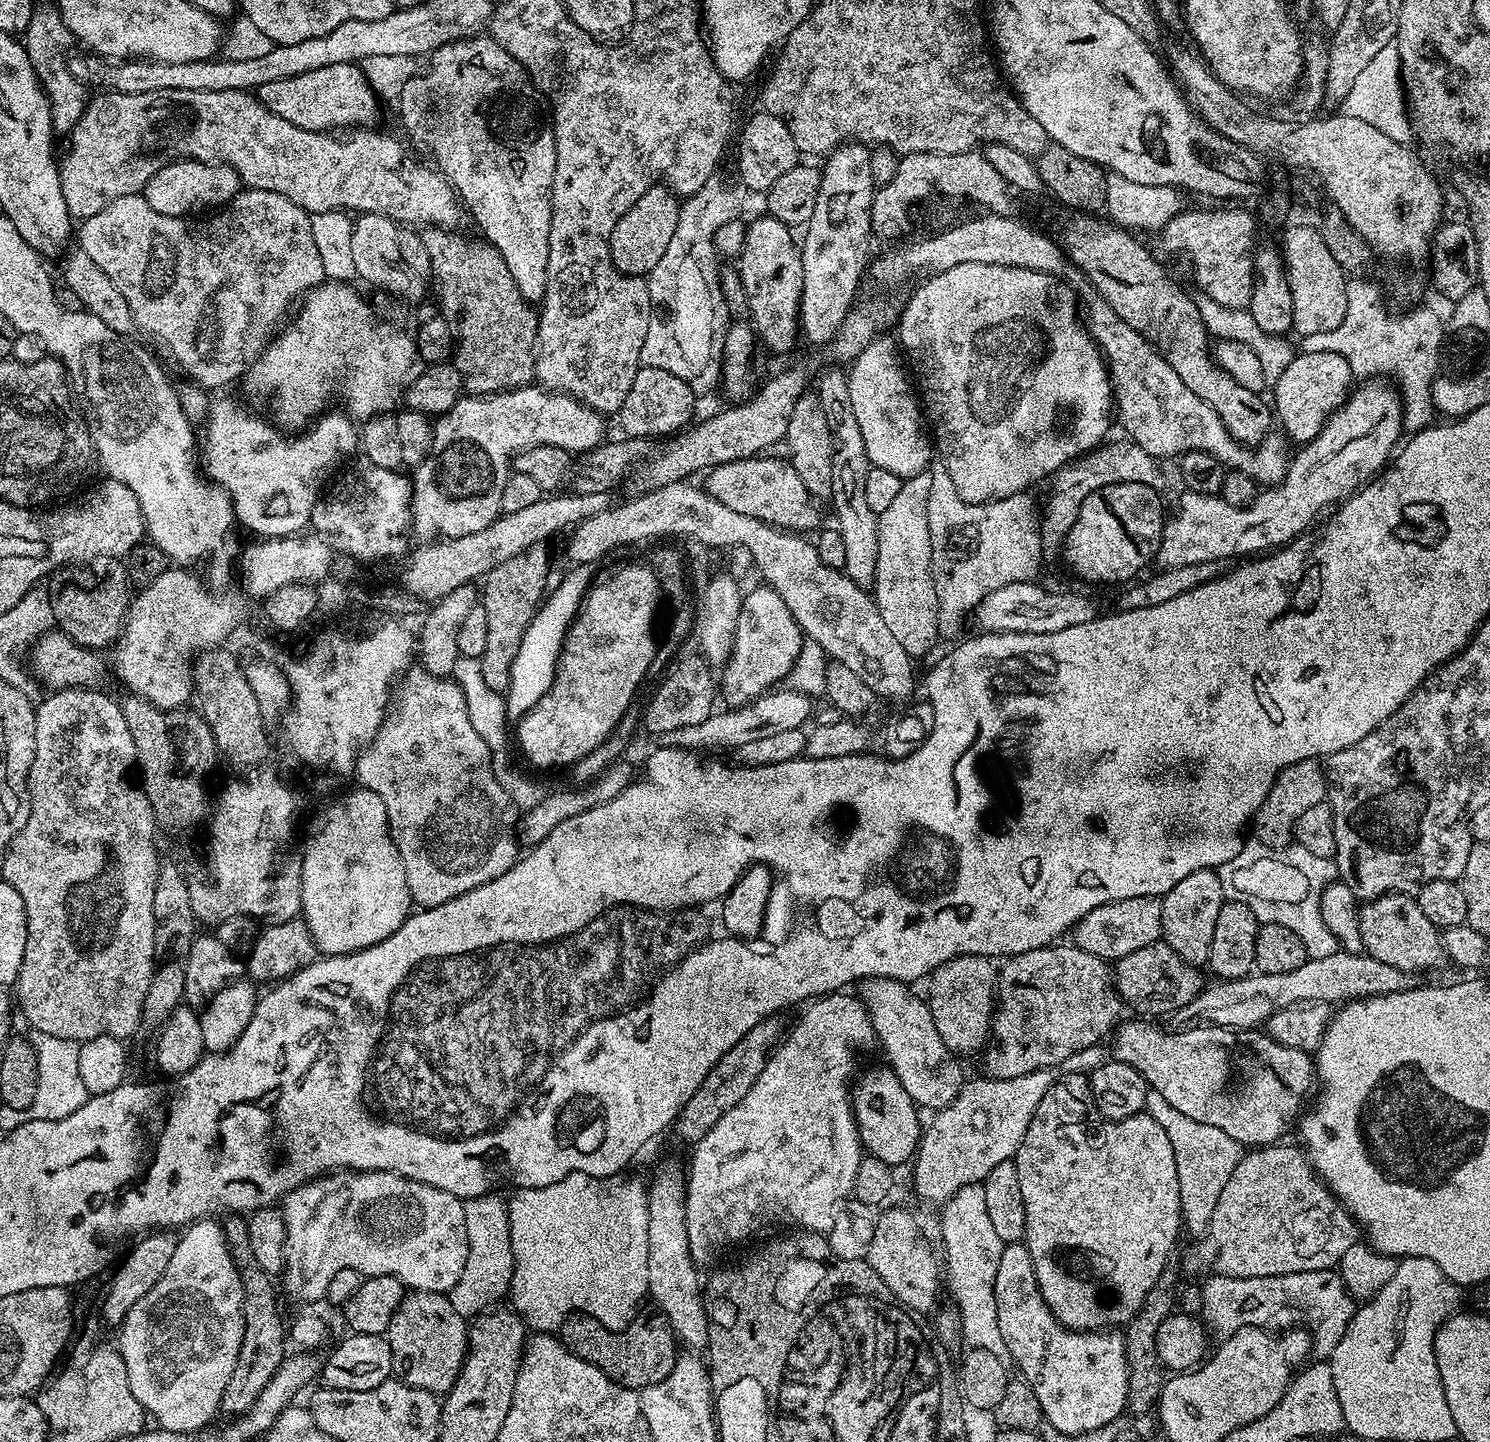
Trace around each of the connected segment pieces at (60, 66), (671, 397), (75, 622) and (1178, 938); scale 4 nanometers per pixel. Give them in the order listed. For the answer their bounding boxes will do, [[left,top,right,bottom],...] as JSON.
[[24,7,90,134],[618,367,697,437],[50,574,130,650],[1160,868,1225,965]]

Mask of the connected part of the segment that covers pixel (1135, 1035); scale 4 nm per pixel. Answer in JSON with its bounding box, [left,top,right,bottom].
[1111,1018,1314,1146]

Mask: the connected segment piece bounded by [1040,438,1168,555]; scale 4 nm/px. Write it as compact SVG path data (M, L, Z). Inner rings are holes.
M1119 439L1101 443L1091 452L1064 464L1049 479L1048 498L1046 504L1043 503L1040 521L1040 547L1045 555L1057 555L1061 551L1066 534L1077 520L1082 502L1092 492L1103 491L1108 485L1116 483L1142 483L1159 492L1164 490L1168 478L1163 467L1158 465L1159 461L1132 440ZM1152 476L1156 476L1156 480L1152 480Z

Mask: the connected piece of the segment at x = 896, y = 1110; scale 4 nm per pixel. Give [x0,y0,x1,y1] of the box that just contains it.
[852,1068,922,1166]

